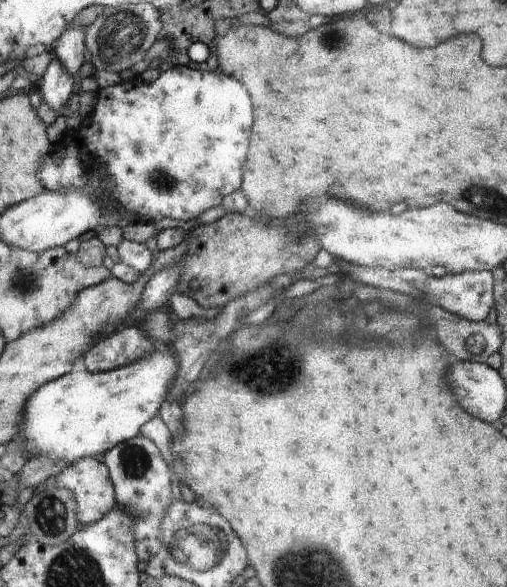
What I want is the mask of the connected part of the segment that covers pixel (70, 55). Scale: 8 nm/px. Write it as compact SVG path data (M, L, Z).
M70 26L52 48L54 57L72 77L79 75L79 70L85 63L85 31L86 28Z

